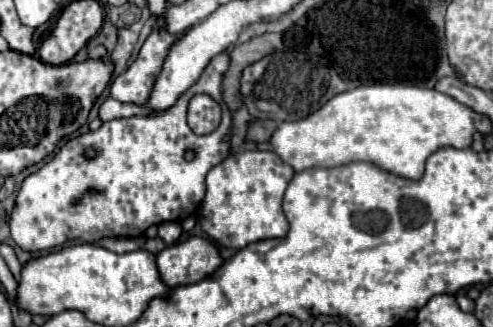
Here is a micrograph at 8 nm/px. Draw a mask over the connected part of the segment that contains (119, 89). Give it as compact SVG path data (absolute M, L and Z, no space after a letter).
M155 25L135 63L125 73L113 79L111 97L127 103L145 103L145 99L149 99L153 79L157 79L157 71L161 71L165 51L169 51L175 41L177 35L169 35L159 25Z

